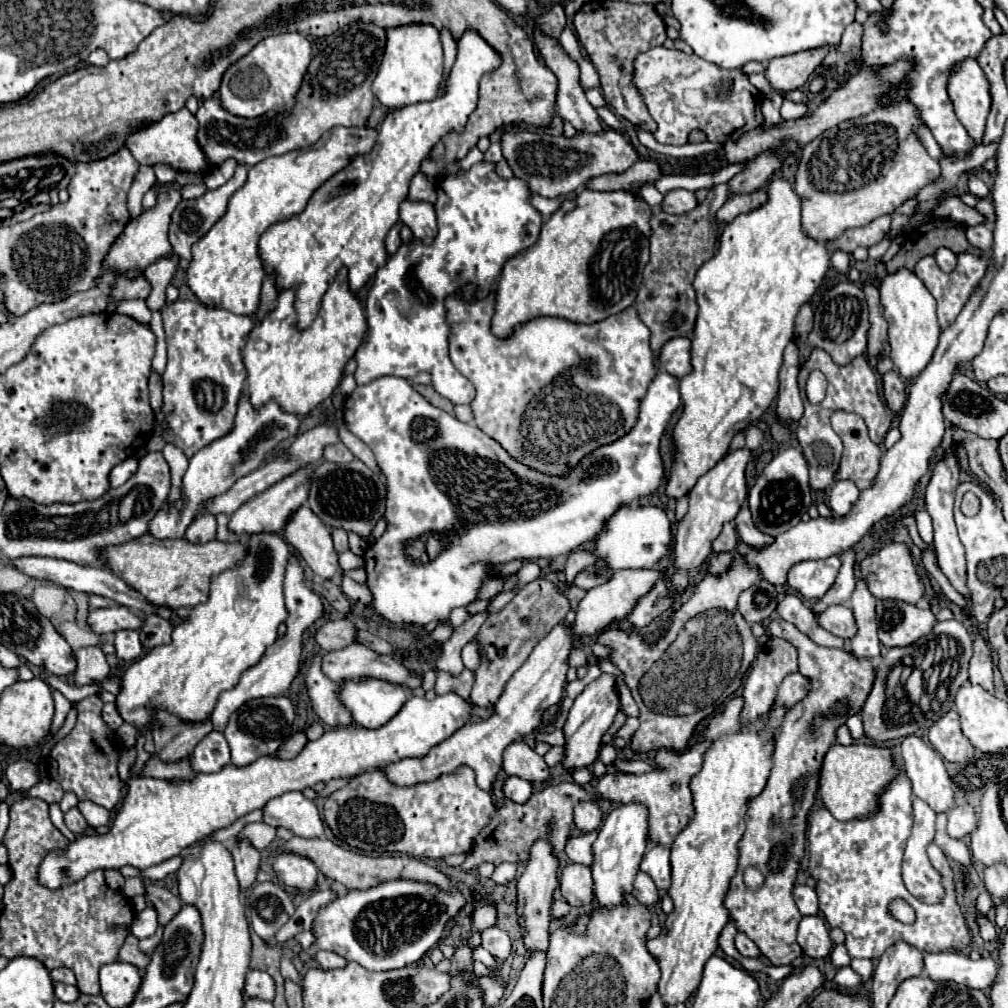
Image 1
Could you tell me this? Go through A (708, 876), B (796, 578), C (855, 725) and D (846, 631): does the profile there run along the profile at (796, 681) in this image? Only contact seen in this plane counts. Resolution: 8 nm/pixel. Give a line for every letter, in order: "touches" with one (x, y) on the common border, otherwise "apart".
A: touches (779, 706)
B: apart
C: apart
D: apart

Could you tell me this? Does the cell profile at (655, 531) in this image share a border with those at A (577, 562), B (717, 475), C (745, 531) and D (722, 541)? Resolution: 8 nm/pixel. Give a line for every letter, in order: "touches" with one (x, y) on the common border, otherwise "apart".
A: touches (594, 556)
B: touches (673, 534)
C: apart
D: apart

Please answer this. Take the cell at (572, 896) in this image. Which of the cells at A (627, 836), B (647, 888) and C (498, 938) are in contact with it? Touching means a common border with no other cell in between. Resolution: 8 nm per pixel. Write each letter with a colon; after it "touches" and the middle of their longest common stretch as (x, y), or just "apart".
A: touches (592, 885)
B: apart
C: apart

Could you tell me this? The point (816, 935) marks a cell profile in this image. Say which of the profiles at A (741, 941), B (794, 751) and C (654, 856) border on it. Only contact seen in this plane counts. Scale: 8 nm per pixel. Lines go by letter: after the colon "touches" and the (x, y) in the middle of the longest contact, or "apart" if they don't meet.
A: apart
B: touches (796, 939)
C: apart

